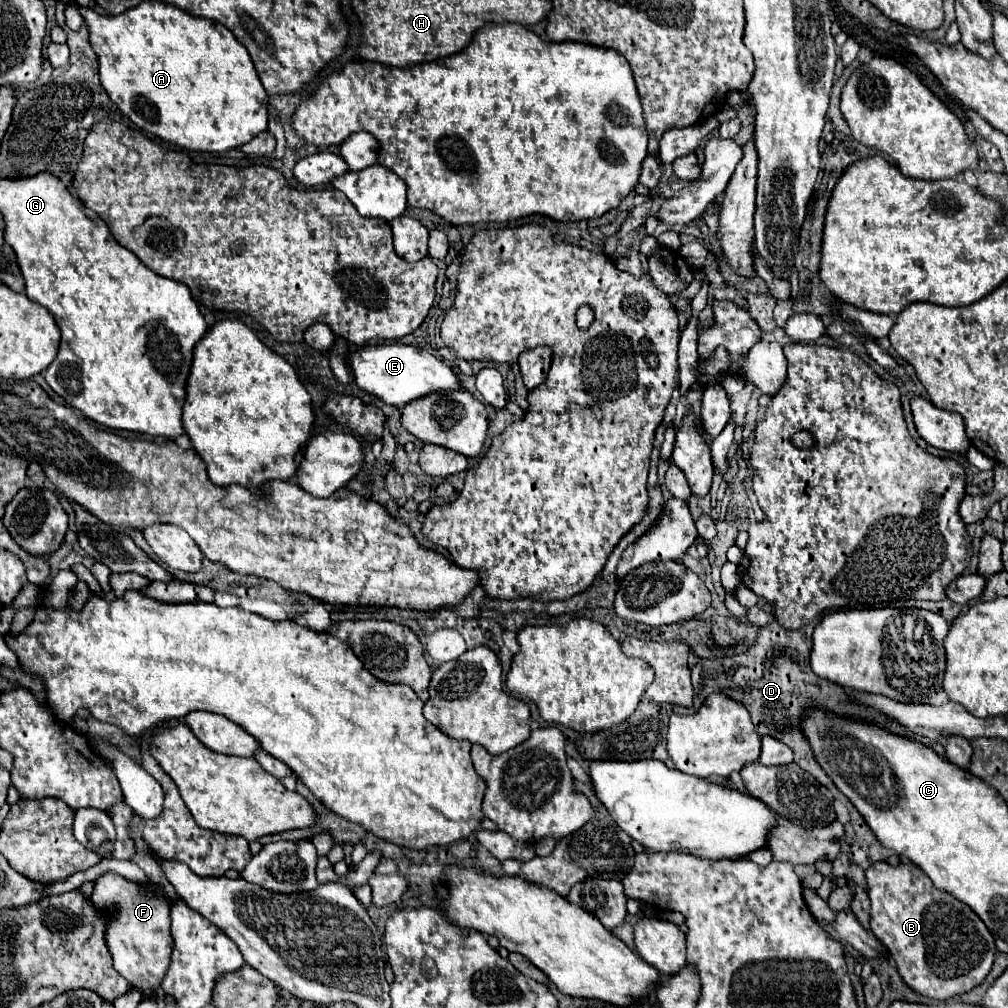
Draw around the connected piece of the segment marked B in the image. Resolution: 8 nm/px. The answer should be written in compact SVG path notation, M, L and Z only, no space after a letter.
M908 860L900 862L898 866L890 866L888 862L874 862L866 870L866 882L868 896L872 902L870 910L872 932L886 944L886 948L890 950L892 958L898 964L900 976L912 990L928 998L946 1000L970 992L988 976L998 952L990 930L964 902L956 900L948 892L936 890L930 878L918 866L914 866Z

